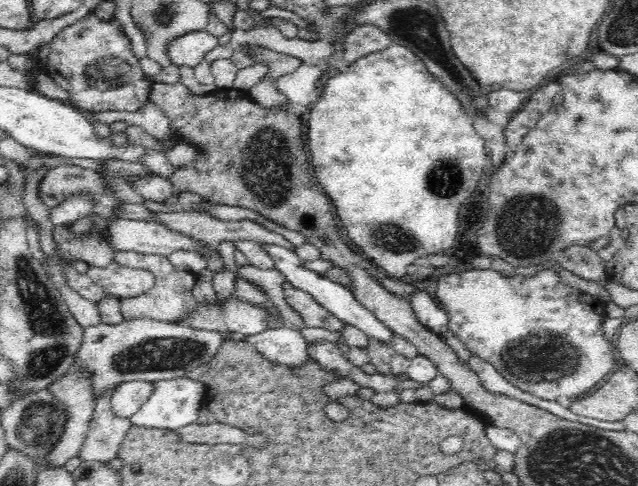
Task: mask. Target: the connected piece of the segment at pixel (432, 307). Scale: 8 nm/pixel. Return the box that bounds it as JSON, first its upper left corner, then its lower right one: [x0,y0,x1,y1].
[407,290,449,337]

